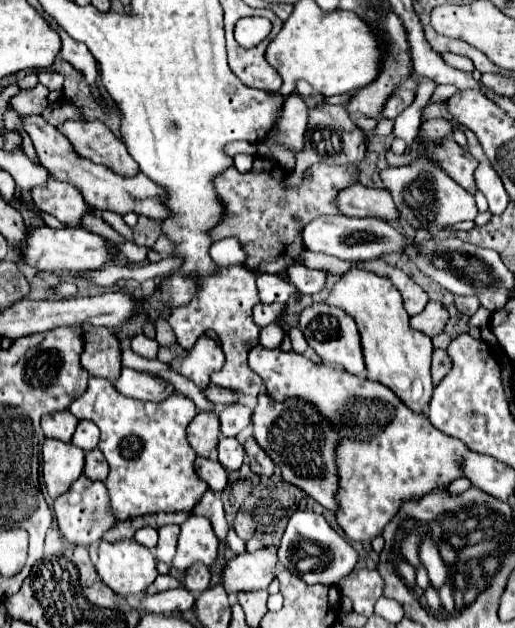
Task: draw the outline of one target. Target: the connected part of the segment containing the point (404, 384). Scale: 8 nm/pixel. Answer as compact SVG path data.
M353 267L341 281L335 283L335 289L325 303L337 305L353 315L361 333L365 367L369 371L367 377L387 385L413 413L425 413L435 387L429 373L433 345L431 337L411 329L409 313L405 311L403 297L395 285L385 277Z

